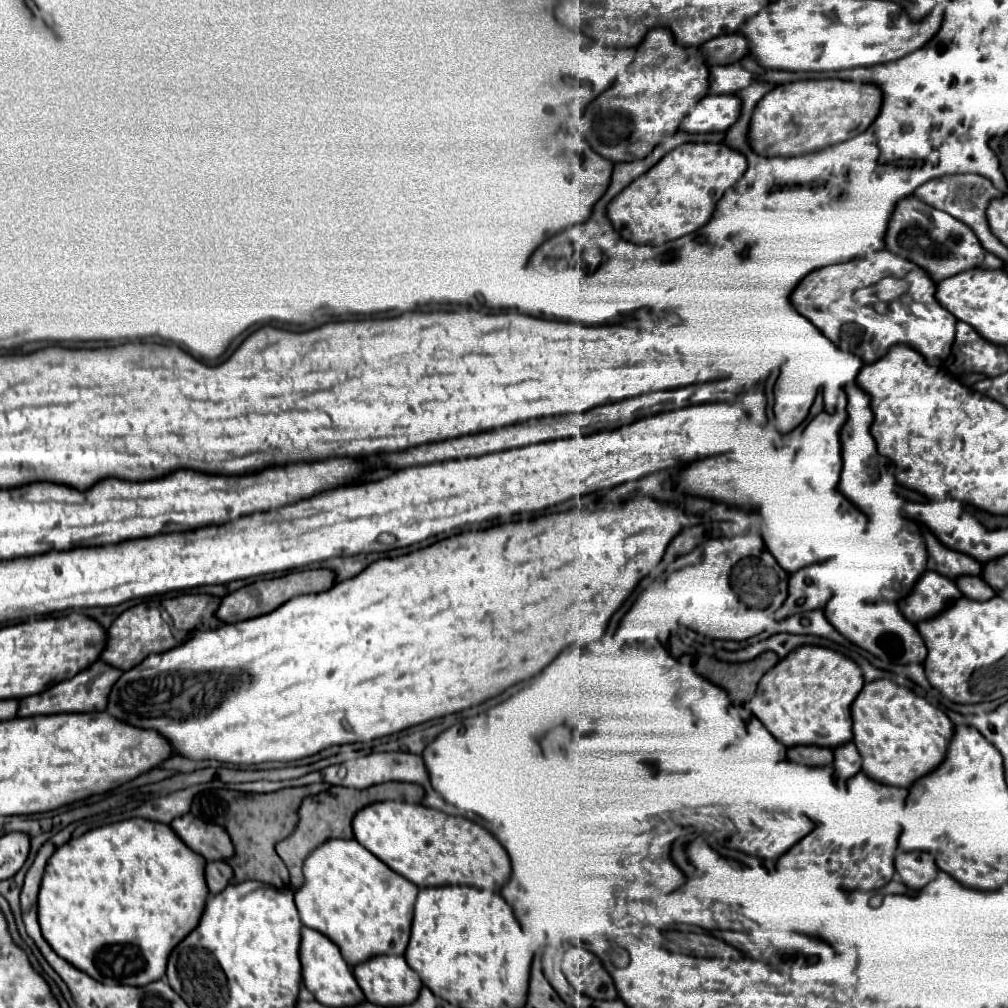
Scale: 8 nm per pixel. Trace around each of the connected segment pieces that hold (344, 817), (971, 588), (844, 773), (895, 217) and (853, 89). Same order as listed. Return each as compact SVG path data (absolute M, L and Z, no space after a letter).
M383 783L383 785L363 789L363 791L345 789L345 787L331 787L325 793L319 793L315 797L307 797L299 809L299 825L297 825L295 833L291 837L287 837L285 841L277 843L277 853L285 861L289 875L291 875L291 889L299 889L303 885L303 859L307 859L307 855L315 847L323 845L329 839L351 839L353 837L351 821L359 809L363 809L375 801L387 801L387 799L421 803L423 795L425 795L423 787L419 787L415 783Z
M959 577L955 579L959 591L969 597L969 599L975 599L975 601L985 601L985 599L993 599L995 597L995 591L991 587L987 587L987 583L983 583L981 577Z
M847 743L843 747L837 747L835 751L835 771L841 779L851 779L853 775L857 775L861 771L861 759L859 759L859 751L855 751L853 743Z
M907 195L907 199L897 203L885 233L885 249L923 267L935 283L967 269L1003 269L1003 261L985 251L965 223L945 211L929 207L915 195Z
M805 79L777 85L767 93L751 119L749 143L765 157L793 157L825 149L863 133L881 109L883 93L873 83L841 79Z

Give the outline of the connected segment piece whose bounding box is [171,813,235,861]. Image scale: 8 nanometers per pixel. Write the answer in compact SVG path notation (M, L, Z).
M191 813L173 819L171 827L193 851L203 855L207 861L225 861L235 853L231 837L223 827L205 823Z

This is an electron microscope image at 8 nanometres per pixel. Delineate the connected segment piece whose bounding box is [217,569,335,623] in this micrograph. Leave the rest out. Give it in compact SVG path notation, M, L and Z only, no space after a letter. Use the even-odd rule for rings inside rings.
M307 569L307 571L287 573L287 575L275 577L275 579L259 579L247 587L241 587L241 589L229 593L223 599L221 607L217 609L217 617L225 623L237 623L237 621L245 621L251 617L261 617L261 615L275 611L277 607L281 607L285 601L289 601L295 595L321 593L321 591L331 589L333 585L335 585L335 573L331 569Z

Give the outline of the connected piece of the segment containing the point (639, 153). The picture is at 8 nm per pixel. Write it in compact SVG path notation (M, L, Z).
M665 27L651 29L637 47L635 61L627 69L627 81L597 97L583 115L583 127L587 127L585 133L603 135L583 137L593 151L615 163L645 159L665 137L677 133L681 119L685 119L689 109L707 95L707 89L709 65L703 61L701 49L679 47Z

